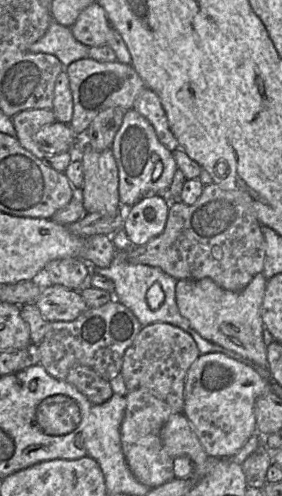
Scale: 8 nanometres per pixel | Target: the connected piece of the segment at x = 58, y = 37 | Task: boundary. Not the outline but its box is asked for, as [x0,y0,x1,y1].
[29,20,89,71]

